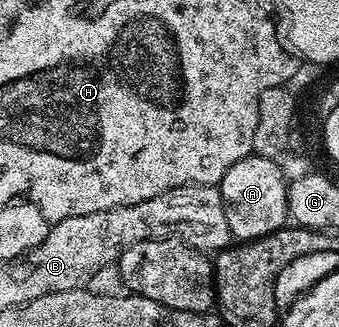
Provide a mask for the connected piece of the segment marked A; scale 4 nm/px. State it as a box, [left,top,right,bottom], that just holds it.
[220,154,290,242]

